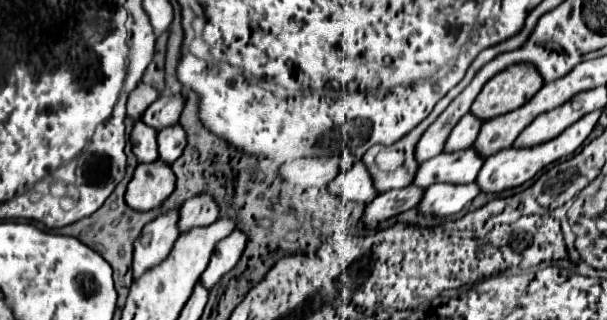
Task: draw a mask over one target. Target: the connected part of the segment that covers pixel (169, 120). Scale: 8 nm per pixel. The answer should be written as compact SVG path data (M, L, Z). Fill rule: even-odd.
M160 96L146 108L140 120L146 126L152 126L154 130L168 128L174 126L174 122L178 122L182 106L184 106L184 96Z

